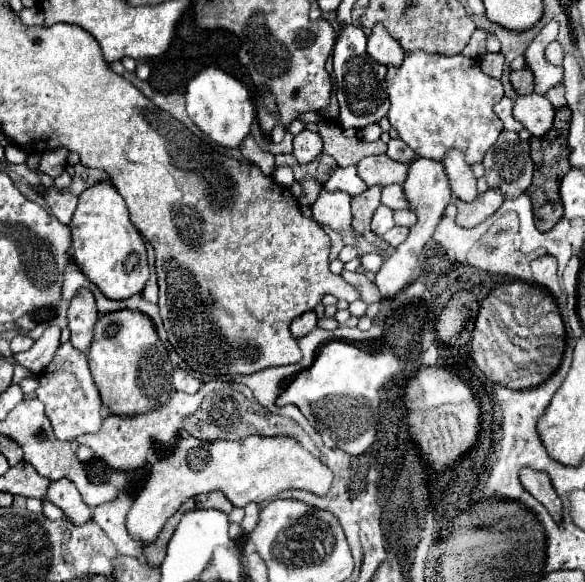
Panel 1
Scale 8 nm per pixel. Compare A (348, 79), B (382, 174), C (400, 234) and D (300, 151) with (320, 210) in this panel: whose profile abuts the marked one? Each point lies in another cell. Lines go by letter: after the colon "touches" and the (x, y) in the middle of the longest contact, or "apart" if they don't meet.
A: apart
B: apart
C: apart
D: apart

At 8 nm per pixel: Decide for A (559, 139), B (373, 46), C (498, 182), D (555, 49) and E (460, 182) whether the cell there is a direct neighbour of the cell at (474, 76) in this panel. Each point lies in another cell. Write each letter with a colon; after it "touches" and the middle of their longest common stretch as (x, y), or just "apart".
A: apart
B: touches (399, 64)
C: touches (491, 146)
D: apart
E: touches (458, 150)

